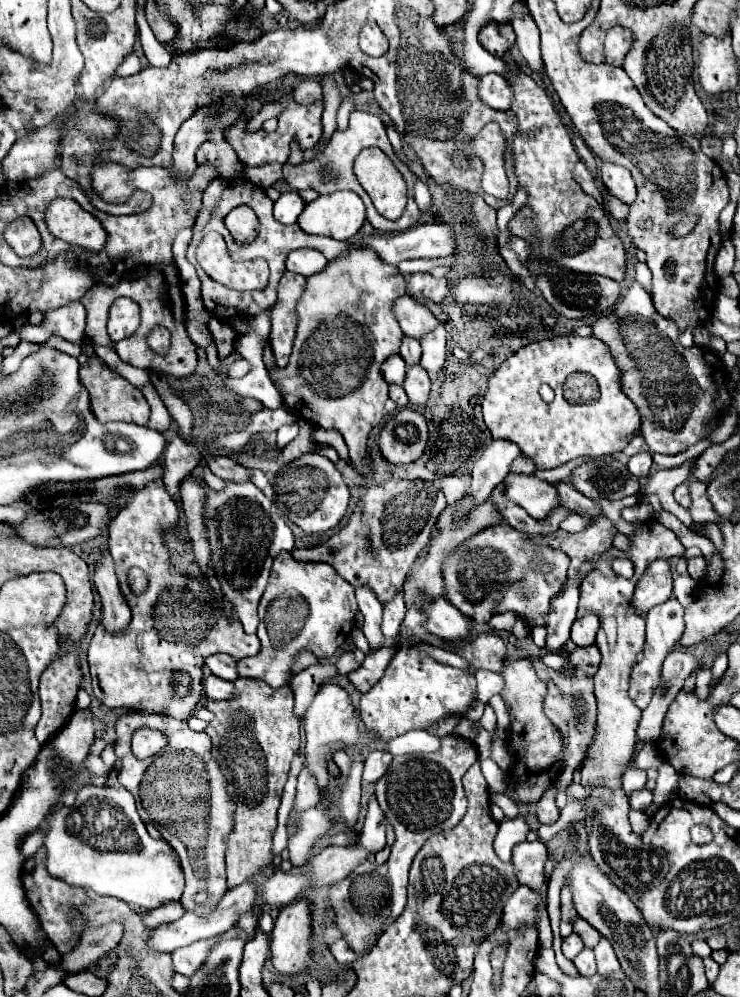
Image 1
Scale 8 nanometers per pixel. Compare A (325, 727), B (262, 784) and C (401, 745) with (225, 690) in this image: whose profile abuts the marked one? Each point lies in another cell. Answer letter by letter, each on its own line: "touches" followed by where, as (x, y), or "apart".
A: apart
B: touches (225, 698)
C: apart

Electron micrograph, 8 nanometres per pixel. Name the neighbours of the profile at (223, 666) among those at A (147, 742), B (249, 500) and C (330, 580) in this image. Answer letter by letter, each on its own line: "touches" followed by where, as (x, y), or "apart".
A: apart
B: apart
C: touches (236, 669)

